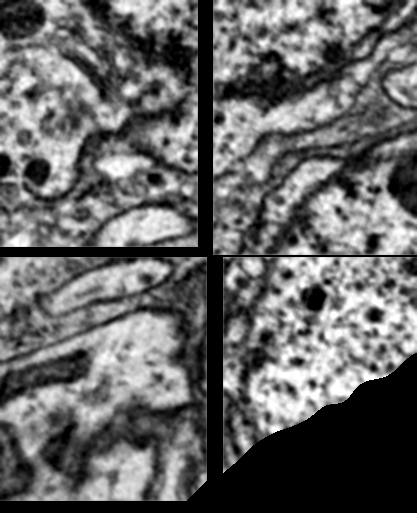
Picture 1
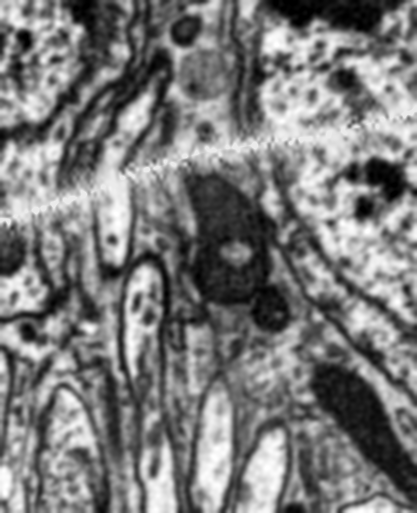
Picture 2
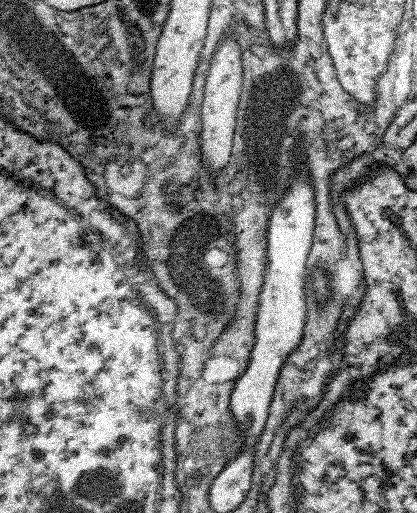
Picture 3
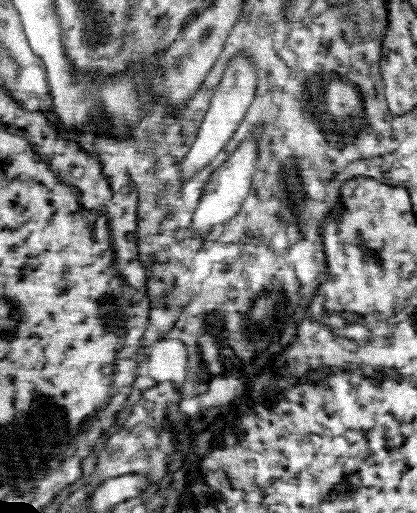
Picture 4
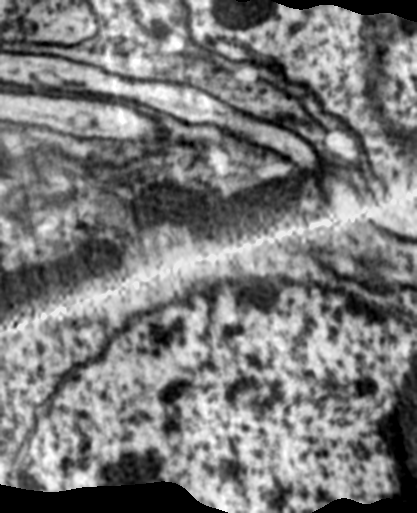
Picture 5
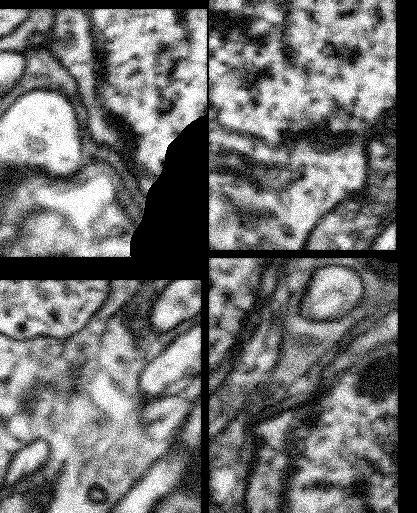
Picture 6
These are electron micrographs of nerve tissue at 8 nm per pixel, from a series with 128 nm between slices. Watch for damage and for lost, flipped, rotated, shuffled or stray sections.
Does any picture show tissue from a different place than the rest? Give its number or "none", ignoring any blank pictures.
none

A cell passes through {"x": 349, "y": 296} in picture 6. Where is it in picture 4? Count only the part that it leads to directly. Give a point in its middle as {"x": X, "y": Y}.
{"x": 110, "y": 491}

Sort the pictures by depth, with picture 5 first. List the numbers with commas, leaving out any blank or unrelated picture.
5, 2, 3, 4, 1, 6

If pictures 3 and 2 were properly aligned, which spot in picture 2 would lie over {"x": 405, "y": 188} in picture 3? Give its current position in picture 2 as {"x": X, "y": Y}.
{"x": 38, "y": 322}

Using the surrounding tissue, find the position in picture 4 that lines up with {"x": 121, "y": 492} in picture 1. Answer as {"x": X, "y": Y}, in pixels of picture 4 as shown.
{"x": 57, "y": 20}

